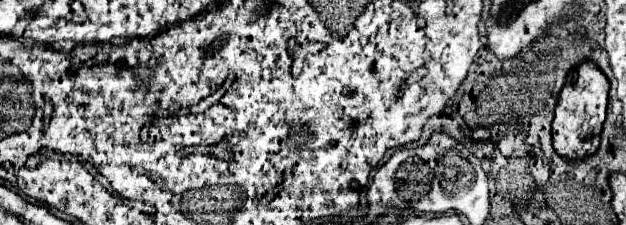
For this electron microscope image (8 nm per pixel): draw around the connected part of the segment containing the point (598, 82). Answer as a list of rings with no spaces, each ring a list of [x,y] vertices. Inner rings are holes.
[[[583,60],[575,68],[575,78],[567,78],[555,106],[553,146],[559,154],[563,154],[565,158],[585,158],[587,154],[593,154],[597,150],[599,134],[607,114],[607,94],[609,94],[607,76],[591,60]]]

